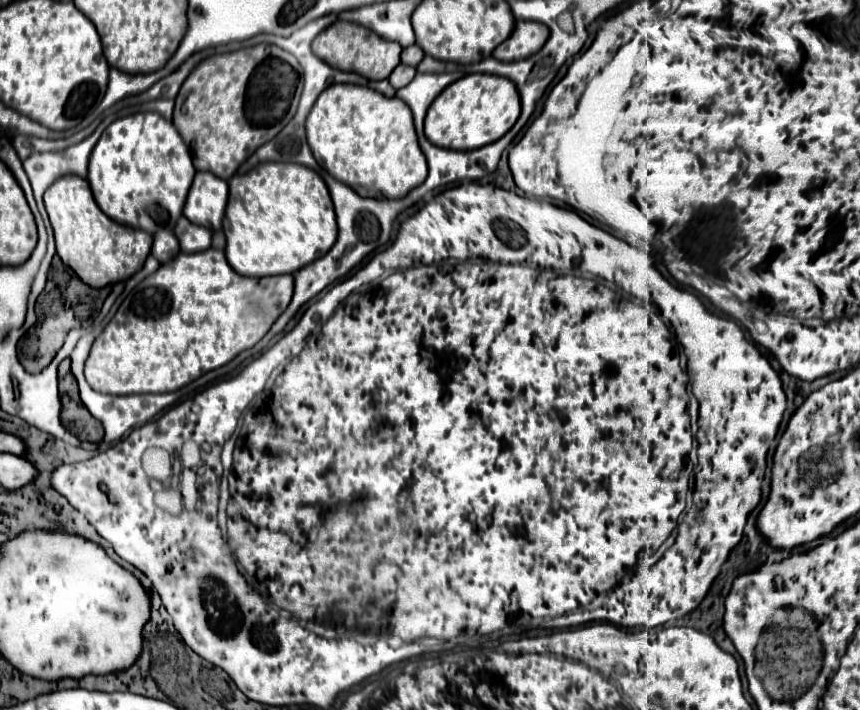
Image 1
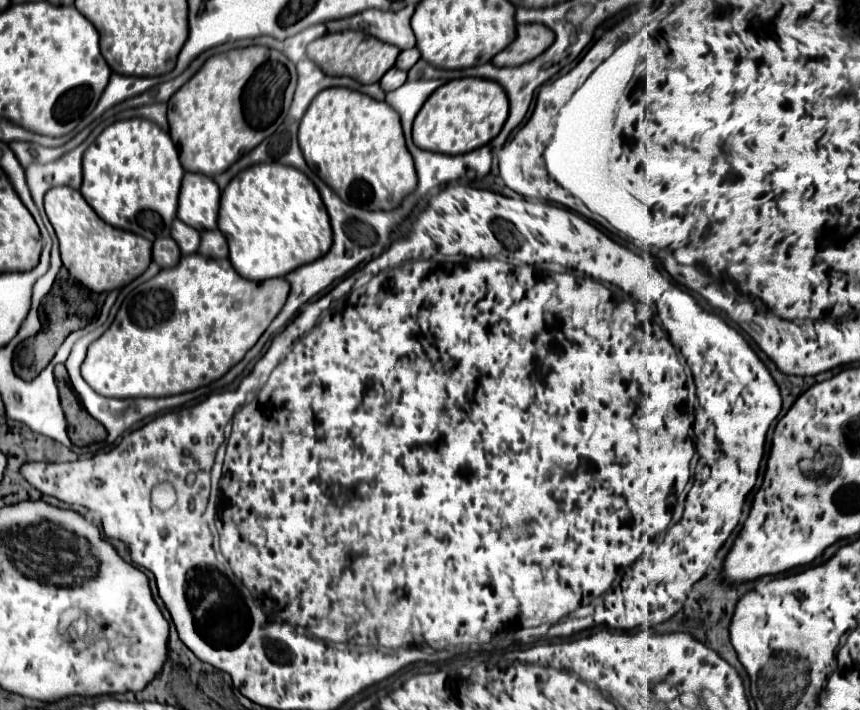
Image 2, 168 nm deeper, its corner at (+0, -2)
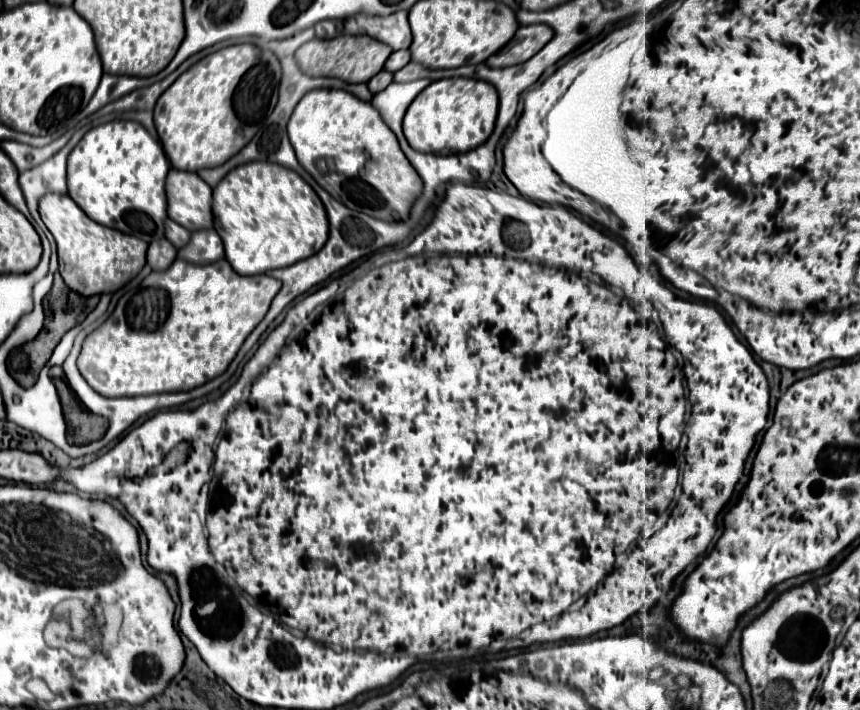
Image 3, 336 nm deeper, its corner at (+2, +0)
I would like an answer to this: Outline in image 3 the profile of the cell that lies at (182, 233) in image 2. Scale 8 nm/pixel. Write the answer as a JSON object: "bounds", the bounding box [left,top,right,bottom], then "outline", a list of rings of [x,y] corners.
{"bounds":[165,218,191,248],"outline":[[[167,218],[165,220],[165,236],[169,238],[169,242],[173,242],[175,248],[183,248],[189,242],[191,232],[187,228],[183,228],[181,224],[177,224],[177,222]]]}

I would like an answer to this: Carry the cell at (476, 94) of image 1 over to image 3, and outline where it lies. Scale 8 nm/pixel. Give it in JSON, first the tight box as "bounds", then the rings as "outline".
{"bounds":[403,78,499,154],"outline":[[[445,78],[431,82],[409,106],[403,122],[403,132],[409,146],[429,154],[461,154],[481,146],[495,128],[499,110],[497,90],[475,78]]]}

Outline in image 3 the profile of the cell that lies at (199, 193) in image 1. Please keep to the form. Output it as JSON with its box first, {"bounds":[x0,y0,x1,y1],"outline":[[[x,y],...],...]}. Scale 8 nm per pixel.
{"bounds":[165,170,213,232],"outline":[[[171,170],[165,190],[169,194],[169,218],[191,232],[213,228],[211,186],[199,174]]]}

